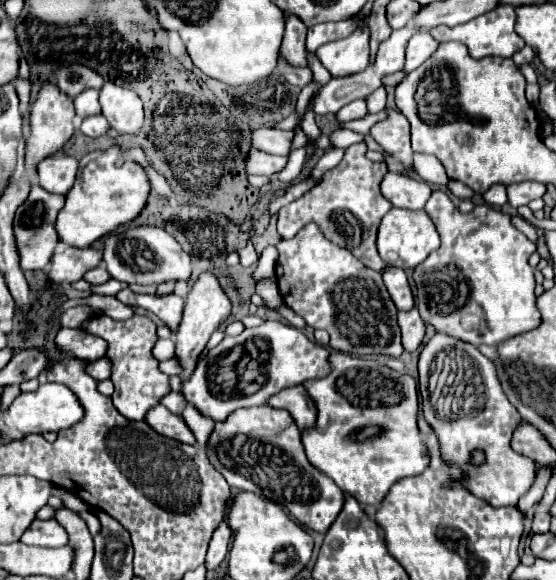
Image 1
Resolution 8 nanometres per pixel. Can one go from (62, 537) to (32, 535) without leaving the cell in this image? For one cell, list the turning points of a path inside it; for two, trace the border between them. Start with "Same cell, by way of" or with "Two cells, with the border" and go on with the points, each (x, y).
Same cell, by way of (57, 538)

